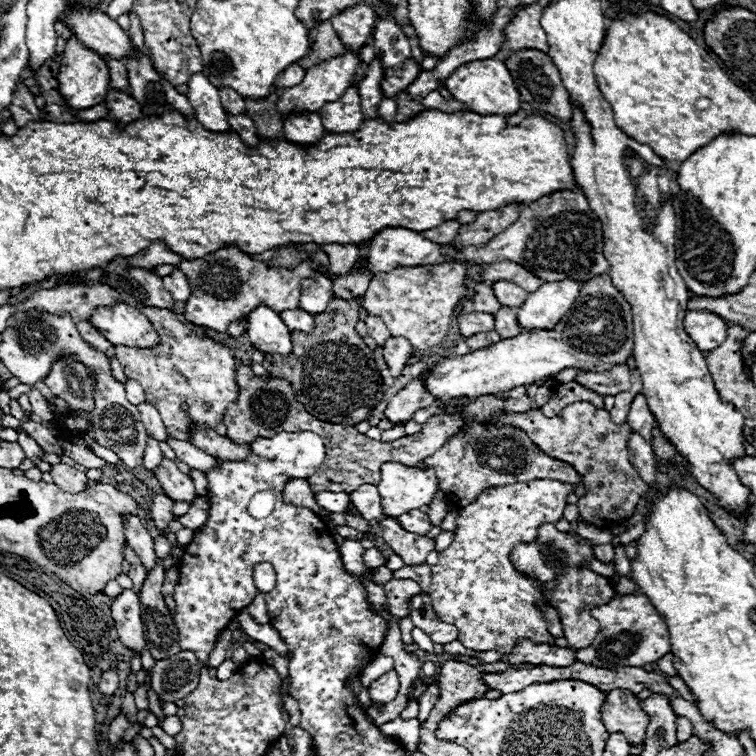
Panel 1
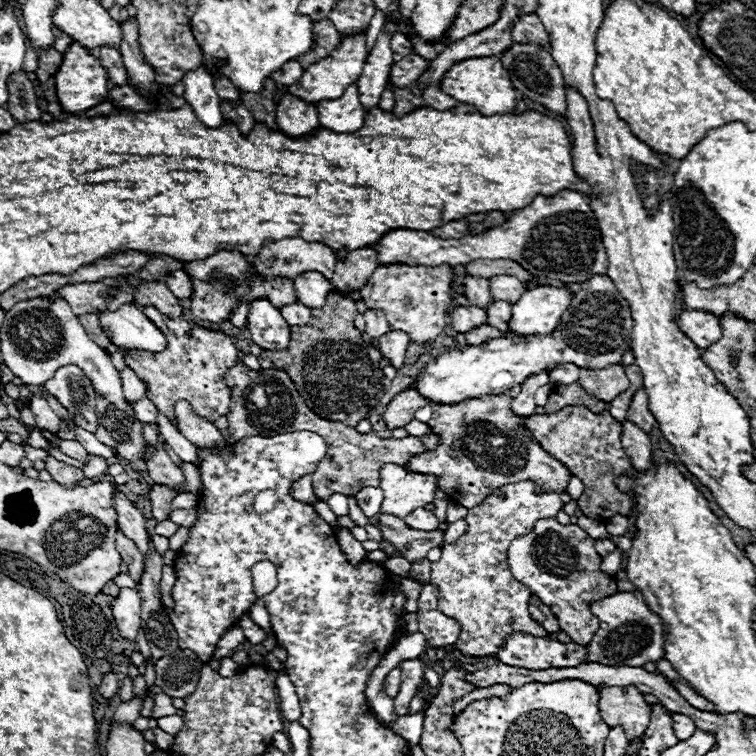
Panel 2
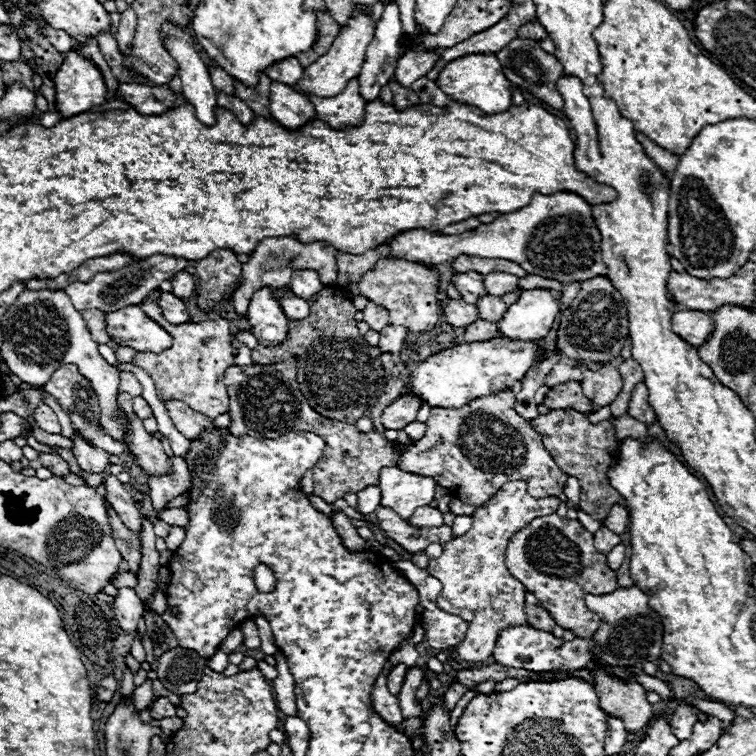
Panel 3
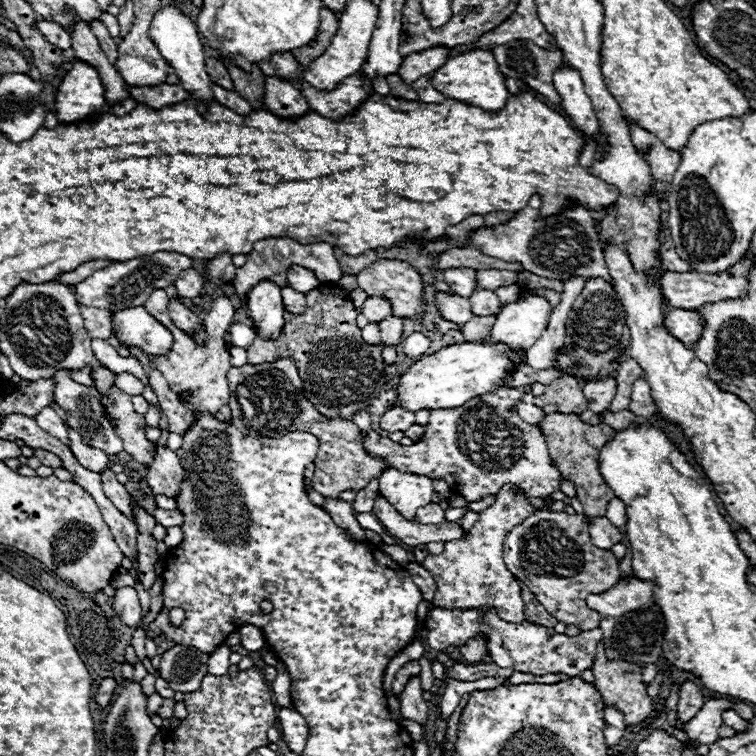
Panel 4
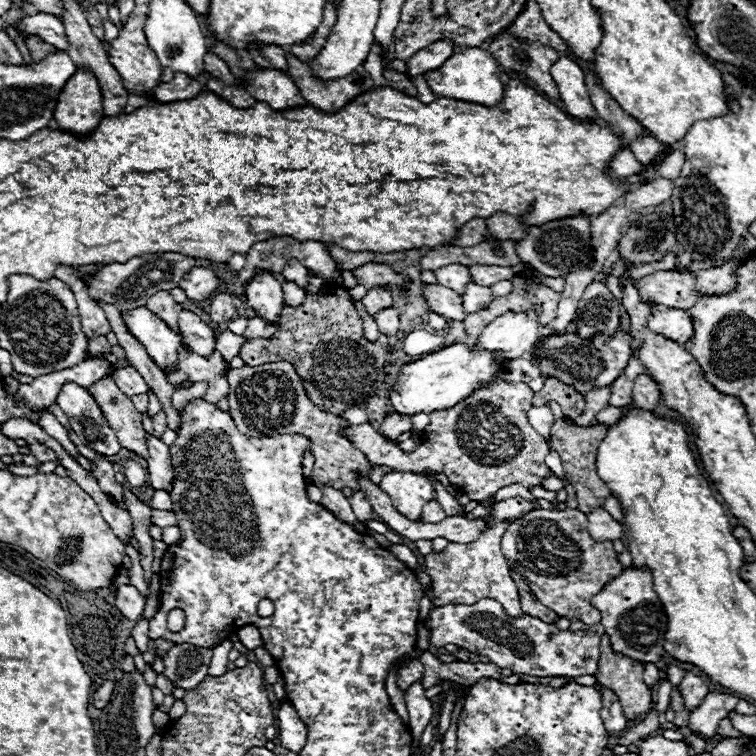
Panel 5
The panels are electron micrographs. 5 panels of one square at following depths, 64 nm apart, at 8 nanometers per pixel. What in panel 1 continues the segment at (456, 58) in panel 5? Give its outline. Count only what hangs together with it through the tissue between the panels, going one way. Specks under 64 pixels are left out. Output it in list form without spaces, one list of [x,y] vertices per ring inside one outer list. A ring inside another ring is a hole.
[[[488,58],[488,60],[474,60],[472,64],[462,64],[444,80],[446,90],[466,104],[476,114],[500,114],[500,116],[512,116],[520,108],[520,92],[516,90],[516,84],[502,60]]]

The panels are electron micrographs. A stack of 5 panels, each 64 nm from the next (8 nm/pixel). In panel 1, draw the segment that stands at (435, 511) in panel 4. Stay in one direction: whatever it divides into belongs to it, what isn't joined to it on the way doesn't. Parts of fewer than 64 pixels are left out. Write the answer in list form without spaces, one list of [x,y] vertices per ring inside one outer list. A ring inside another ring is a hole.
[[[412,510],[412,512],[404,514],[404,516],[398,516],[398,520],[400,520],[400,524],[402,524],[404,530],[414,532],[414,534],[428,534],[434,528],[430,524],[428,514],[424,514],[420,510]]]

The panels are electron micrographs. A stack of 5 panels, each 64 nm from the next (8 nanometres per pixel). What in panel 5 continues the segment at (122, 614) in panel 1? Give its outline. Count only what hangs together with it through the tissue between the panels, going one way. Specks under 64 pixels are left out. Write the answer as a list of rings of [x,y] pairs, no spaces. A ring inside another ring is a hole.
[[[122,584],[118,586],[118,592],[116,592],[116,606],[126,618],[140,620],[146,606],[146,598],[134,586]]]

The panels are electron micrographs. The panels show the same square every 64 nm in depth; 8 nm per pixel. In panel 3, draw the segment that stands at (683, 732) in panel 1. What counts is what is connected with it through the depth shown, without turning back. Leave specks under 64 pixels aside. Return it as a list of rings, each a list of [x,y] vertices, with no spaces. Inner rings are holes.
[[[682,700],[678,706],[676,706],[676,712],[672,714],[670,718],[670,728],[672,728],[672,734],[678,738],[678,740],[686,740],[690,734],[692,734],[692,726],[696,722],[696,716],[698,716],[698,708],[694,704],[690,704],[688,700]]]

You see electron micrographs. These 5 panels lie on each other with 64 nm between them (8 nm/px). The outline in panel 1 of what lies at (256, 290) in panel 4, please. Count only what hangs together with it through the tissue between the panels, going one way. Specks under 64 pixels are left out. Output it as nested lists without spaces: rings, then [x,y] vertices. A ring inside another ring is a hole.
[[[256,306],[248,314],[248,328],[246,328],[250,342],[254,348],[262,350],[264,354],[288,354],[292,352],[290,330],[282,322],[280,314],[276,314],[268,306]]]

